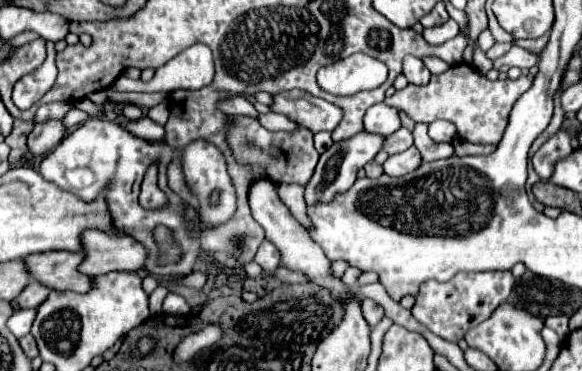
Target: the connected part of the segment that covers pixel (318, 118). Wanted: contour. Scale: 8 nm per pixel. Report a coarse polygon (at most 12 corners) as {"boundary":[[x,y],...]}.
{"boundary":[[303,90],[273,94],[271,110],[311,132],[331,132],[335,104]]}

